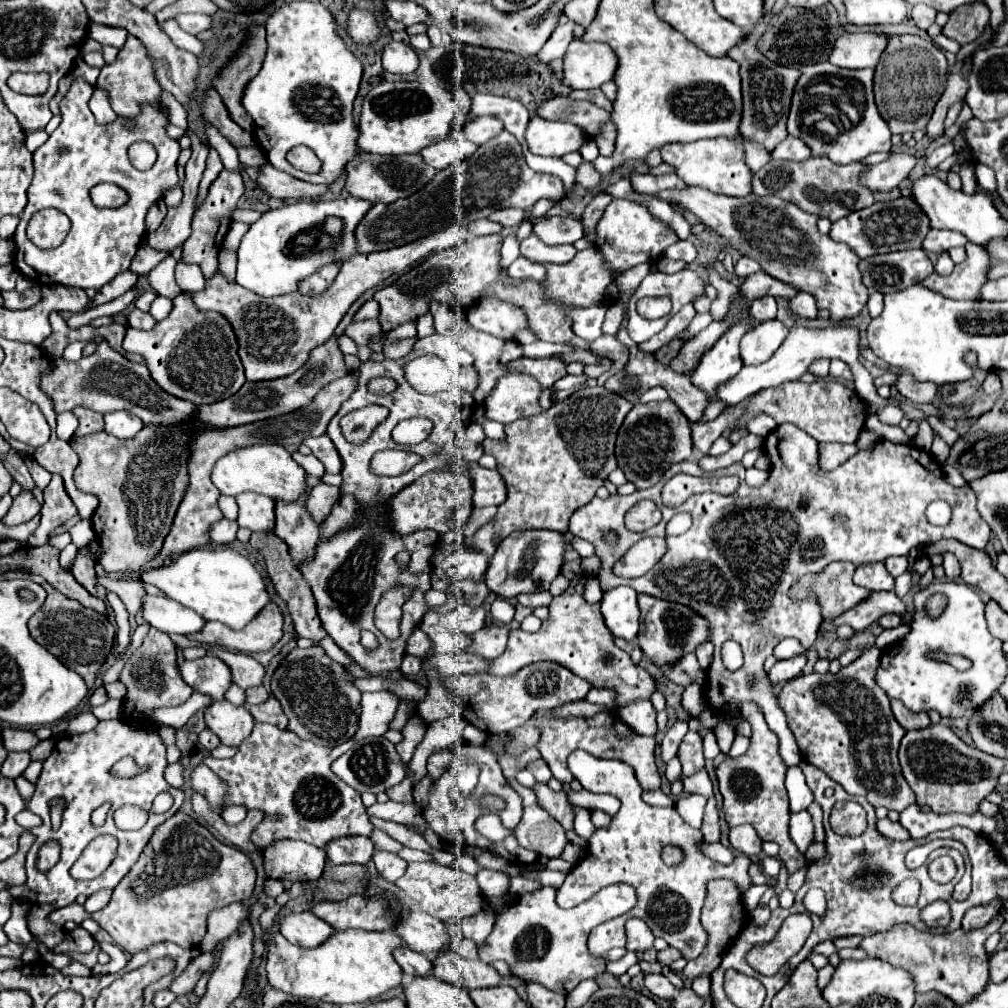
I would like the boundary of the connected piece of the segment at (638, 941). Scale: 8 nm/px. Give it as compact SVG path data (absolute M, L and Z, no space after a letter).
M641 919L627 921L627 949L629 951L647 951L653 947L655 935Z

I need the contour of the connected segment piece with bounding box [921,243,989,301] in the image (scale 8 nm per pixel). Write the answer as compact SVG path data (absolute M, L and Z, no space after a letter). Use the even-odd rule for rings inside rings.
M967 243L967 259L955 265L949 277L933 273L925 281L921 281L921 285L945 295L947 299L959 299L959 301L977 299L981 285L987 281L987 269L989 269L989 257L985 249Z

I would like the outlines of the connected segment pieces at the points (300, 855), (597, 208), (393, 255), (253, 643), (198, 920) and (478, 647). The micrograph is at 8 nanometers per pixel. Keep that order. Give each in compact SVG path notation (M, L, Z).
M277 841L263 849L263 867L269 879L315 881L325 867L325 851L301 841Z
M597 193L595 199L593 199L593 201L585 207L585 211L583 211L581 223L583 223L583 227L585 227L585 239L587 239L591 245L595 245L595 241L597 241L597 231L595 231L595 227L597 227L599 219L601 219L605 207L609 205L609 201L611 201L609 195Z
M449 225L403 247L369 255L353 255L349 261L343 263L331 287L315 297L307 297L301 293L261 297L237 283L227 283L219 273L215 273L215 277L205 283L203 291L193 293L193 299L201 311L219 311L231 321L239 341L239 357L243 361L247 381L271 381L277 377L287 377L301 369L301 365L307 363L311 349L331 339L337 323L353 305L353 301L363 295L363 291L373 289L393 273L401 273L409 265L425 261L429 255L455 247L457 243L463 243L471 237L473 233L467 225Z
M267 603L257 613L253 623L245 625L241 631L233 631L217 621L207 621L205 627L199 633L191 633L189 639L207 645L219 645L233 651L255 653L271 649L283 635L281 627L283 627L283 615L279 613L275 603Z
M177 811L155 829L139 861L115 887L109 905L91 917L129 955L165 941L193 949L207 933L207 915L233 901L249 899L253 887L255 867L251 859L217 841L195 819Z
M499 625L483 627L481 631L471 635L471 645L465 651L483 659L493 659L505 651L507 633L509 633L507 627L499 627Z

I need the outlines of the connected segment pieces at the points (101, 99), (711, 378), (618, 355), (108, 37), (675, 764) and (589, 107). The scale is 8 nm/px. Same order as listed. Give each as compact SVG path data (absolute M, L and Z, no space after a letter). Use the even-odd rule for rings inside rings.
M101 89L93 91L93 95L89 99L89 109L93 111L99 125L109 125L109 123L113 123L117 119L117 115L113 113L113 109L111 109L111 105L107 101L105 91L101 91Z
M749 323L733 325L713 345L713 349L707 355L701 357L701 363L693 371L693 375L691 375L693 385L697 385L705 393L709 393L711 403L717 401L711 393L717 387L717 383L723 383L725 379L731 379L733 375L737 375L737 371L741 371L743 361L741 361L741 355L739 355L739 341L751 329L753 329L753 325L749 325Z
M602 335L589 344L589 349L599 355L613 359L613 371L619 371L625 367L629 359L629 347L622 344L614 336Z
M89 23L89 37L93 37L97 43L101 45L113 45L117 49L123 47L125 39L127 39L127 31L117 29L117 27L109 27L109 25L97 25L97 23Z
M673 757L669 763L667 763L667 769L665 769L665 779L669 783L675 783L677 779L681 777L681 763L677 757Z
M555 97L551 101L545 101L539 109L537 115L549 121L567 121L577 125L579 129L585 131L589 139L595 139L601 131L601 127L609 121L611 113L597 107L591 101L573 101L569 97Z

